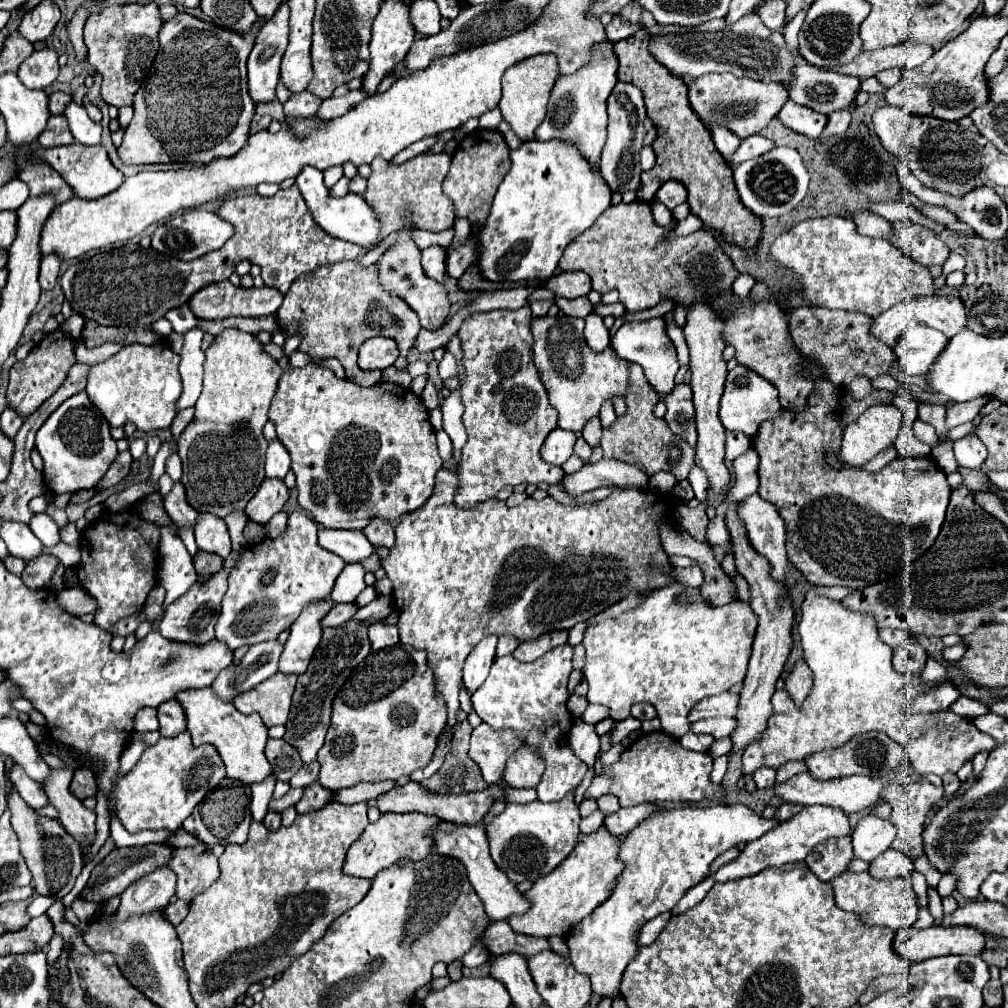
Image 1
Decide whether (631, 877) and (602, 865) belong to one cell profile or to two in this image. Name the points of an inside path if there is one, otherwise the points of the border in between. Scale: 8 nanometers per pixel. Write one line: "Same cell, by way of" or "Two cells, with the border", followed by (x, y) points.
Two cells, with the border (585, 917), (591, 914), (614, 893), (619, 877), (626, 869), (625, 862), (622, 862), (622, 859), (619, 857), (619, 849), (622, 847), (623, 837)

